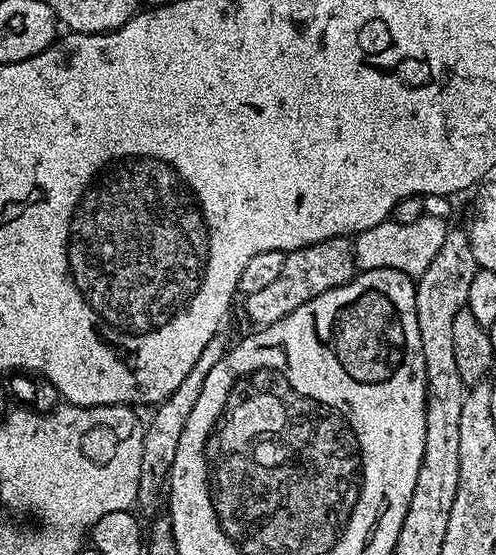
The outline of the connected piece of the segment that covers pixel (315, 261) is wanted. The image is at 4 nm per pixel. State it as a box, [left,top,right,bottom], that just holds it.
[244,236,354,328]

